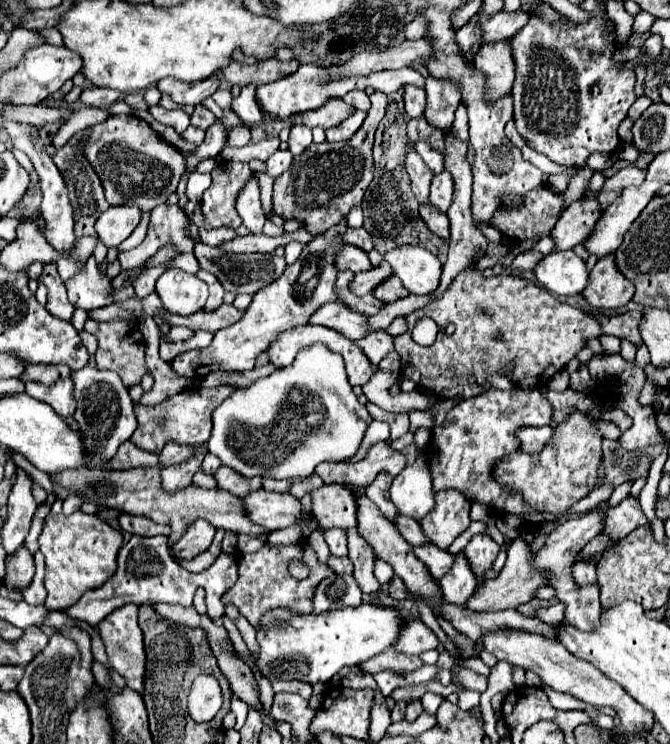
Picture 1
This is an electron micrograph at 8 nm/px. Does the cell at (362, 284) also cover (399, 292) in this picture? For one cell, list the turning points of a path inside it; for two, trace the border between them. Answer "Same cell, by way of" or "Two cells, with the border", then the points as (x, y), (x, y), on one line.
Two cells, with the border (372, 293), (374, 291), (374, 288), (376, 288), (376, 286), (378, 286), (380, 282), (383, 282), (386, 278), (389, 278), (393, 273)

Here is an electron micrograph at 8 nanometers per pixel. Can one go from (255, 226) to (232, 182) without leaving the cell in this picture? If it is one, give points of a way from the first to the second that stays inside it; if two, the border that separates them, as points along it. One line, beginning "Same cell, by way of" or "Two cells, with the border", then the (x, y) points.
Two cells, with the border (243, 224), (243, 220), (236, 210), (236, 202), (244, 186), (247, 186), (247, 183), (251, 181), (252, 175)

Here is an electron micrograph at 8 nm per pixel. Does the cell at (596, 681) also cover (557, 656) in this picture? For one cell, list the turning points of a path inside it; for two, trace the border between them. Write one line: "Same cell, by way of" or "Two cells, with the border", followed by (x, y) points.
Same cell, by way of (578, 666)

